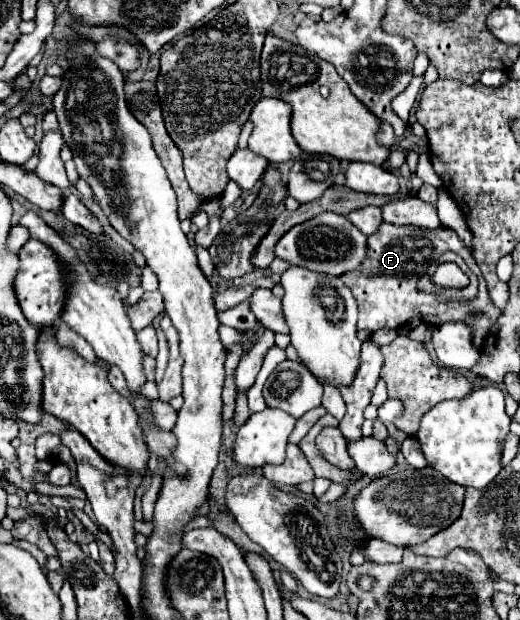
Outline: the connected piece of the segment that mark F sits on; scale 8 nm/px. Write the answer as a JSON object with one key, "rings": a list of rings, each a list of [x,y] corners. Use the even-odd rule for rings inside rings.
{"rings":[[[381,223],[381,227],[367,239],[367,261],[363,261],[363,269],[355,269],[343,275],[343,281],[351,287],[353,295],[359,303],[359,321],[357,331],[379,331],[379,329],[399,329],[407,325],[411,319],[421,319],[431,327],[439,327],[449,321],[465,322],[473,331],[473,341],[477,347],[483,345],[483,337],[487,337],[501,314],[497,307],[491,305],[483,275],[477,263],[471,257],[471,251],[463,245],[463,241],[445,227],[439,229],[419,229],[419,227],[395,227],[389,223]],[[445,251],[453,251],[465,259],[469,269],[479,277],[479,293],[471,301],[441,301],[435,295],[425,295],[417,289],[417,281],[427,273],[427,267],[437,263],[437,257]],[[479,311],[479,319],[467,317],[467,313]]]}

